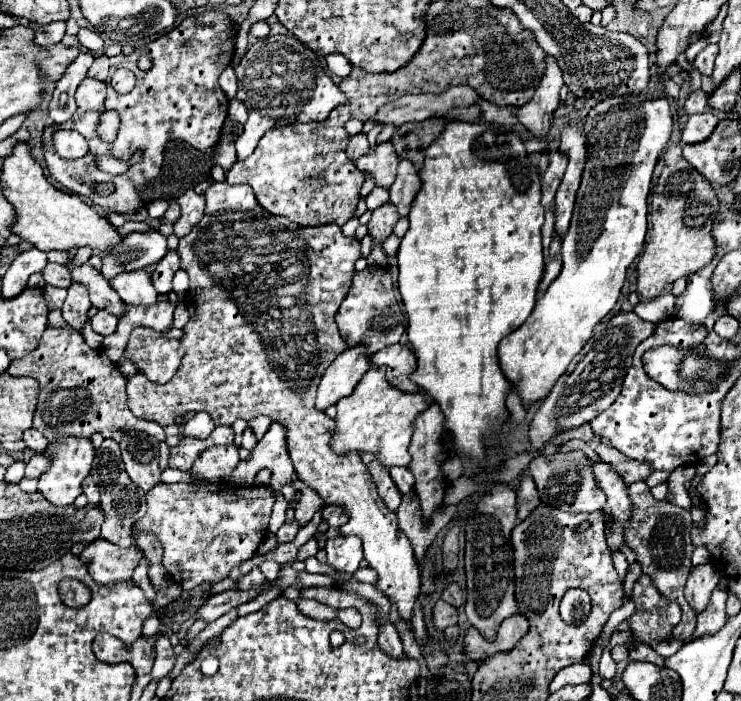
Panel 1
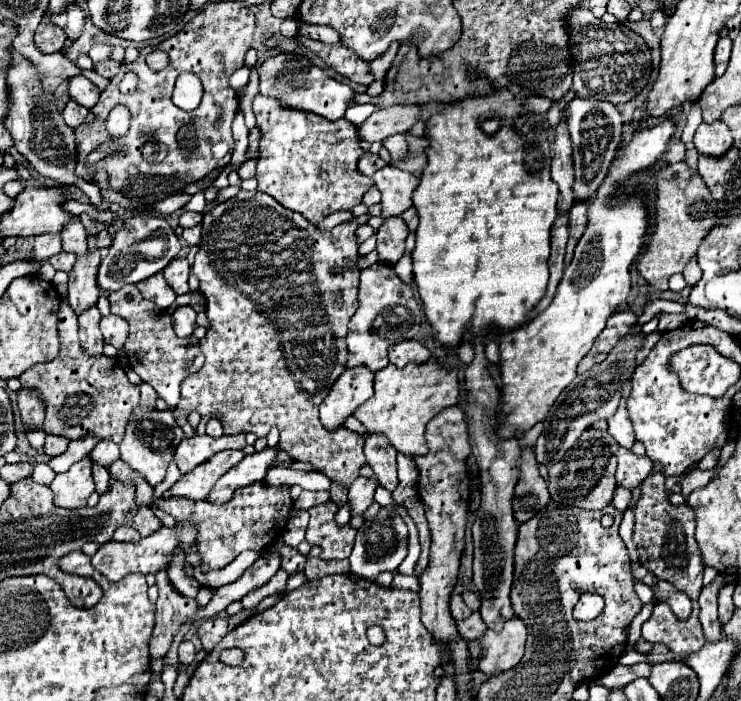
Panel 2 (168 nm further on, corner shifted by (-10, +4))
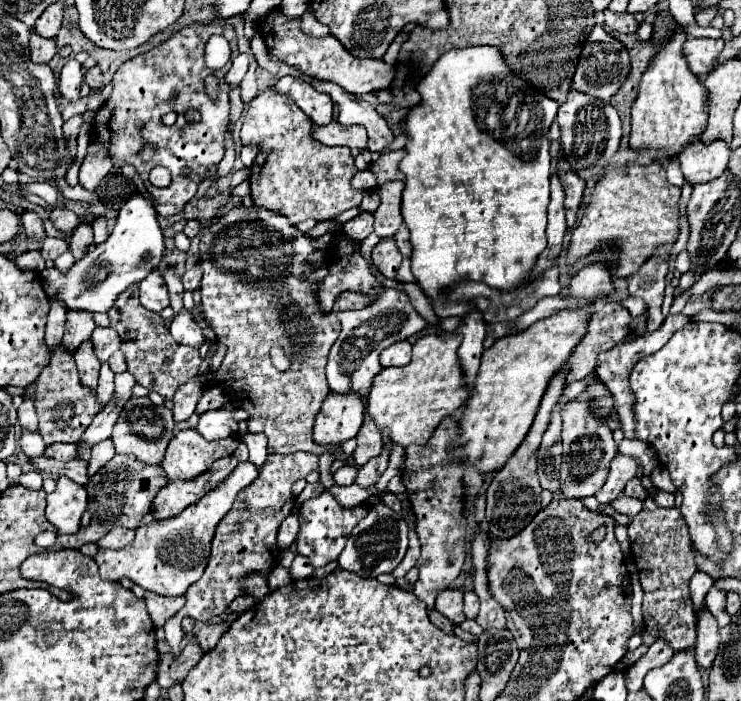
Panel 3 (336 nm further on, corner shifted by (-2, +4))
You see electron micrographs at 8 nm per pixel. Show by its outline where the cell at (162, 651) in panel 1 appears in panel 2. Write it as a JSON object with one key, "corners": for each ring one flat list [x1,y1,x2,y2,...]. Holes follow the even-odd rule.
{"corners":[[182,640,182,642,180,642,180,648,178,648,178,660,180,660,182,664,192,664,194,654,196,654,194,644,188,642,188,640]]}

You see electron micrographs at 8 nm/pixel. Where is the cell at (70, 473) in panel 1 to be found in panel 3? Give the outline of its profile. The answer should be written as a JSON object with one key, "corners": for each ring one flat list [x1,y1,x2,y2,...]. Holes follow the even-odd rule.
{"corners":[[62,476,56,484,56,490,48,494,46,518,62,534,74,534,80,530,80,518,86,510,86,504,88,504,86,488]]}

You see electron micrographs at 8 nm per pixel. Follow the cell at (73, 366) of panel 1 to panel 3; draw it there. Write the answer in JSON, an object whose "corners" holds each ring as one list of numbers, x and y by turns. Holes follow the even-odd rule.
{"corners":[[52,358,50,364,40,372,38,382,30,384,26,388,24,398,28,398,32,392,32,400,38,410,38,422,40,422,40,434,46,442,46,446,56,442,72,442,78,444,82,432,86,426,90,426,92,418,100,412,100,404,96,400,96,394,90,388,84,388,78,378,78,368,72,358]]}

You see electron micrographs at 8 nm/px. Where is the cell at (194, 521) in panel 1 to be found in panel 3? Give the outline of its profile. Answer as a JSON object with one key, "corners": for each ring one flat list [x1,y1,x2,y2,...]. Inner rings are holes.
{"corners":[[306,452,270,454,264,468,260,470,260,476,238,494,232,510,224,516,224,520,216,528,216,534,212,540,212,556,206,566,206,572,196,584,188,588,186,604,164,624,166,640,174,652,180,650,180,642,182,642,180,620,184,616,208,622,224,614,230,602,244,594,244,586,240,582,242,578,250,574,268,576,278,566,280,552,276,544,276,532,280,522,294,508,294,498,290,488,296,480,308,476,316,468,318,468,318,456,314,454,306,454]]}

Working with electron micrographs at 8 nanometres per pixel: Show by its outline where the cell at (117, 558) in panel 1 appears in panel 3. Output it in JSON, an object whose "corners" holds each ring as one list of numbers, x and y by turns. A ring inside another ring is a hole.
{"corners":[[240,462,228,480,224,480,216,490,208,492,200,502,188,506,182,514,168,520,160,520,150,526,140,526,130,546,124,546,122,550,100,548,98,554,94,556,100,568,100,576,104,580,130,578,134,584,142,586,144,590,168,598,186,594,186,590,196,580,200,580,202,572,206,570,210,558,210,544,214,538,214,526,218,526,218,520,222,520,222,516,230,512,238,492,250,486,256,480,256,476,258,476,258,468,254,468,254,464]]}

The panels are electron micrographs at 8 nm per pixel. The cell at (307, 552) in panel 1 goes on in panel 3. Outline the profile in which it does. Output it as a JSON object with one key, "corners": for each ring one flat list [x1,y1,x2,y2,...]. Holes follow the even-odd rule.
{"corners":[[296,554,294,562,292,562,292,566,290,566,290,578,292,578,292,580,306,580,306,578,312,576,312,574,314,574,314,568,312,568,310,560,308,560,306,556]]}

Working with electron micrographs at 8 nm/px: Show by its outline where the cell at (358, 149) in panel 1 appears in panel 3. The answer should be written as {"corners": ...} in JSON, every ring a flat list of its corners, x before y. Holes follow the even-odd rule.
{"corners":[[362,170,362,172,356,172,356,176,352,178,352,188,354,190,374,190,376,188,376,178,370,170]]}

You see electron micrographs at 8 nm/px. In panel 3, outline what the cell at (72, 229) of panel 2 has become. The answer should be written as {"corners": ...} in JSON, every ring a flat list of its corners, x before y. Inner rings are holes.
{"corners":[[54,206,50,210,50,222,58,228,58,230,64,230,64,232,72,232,76,226,78,226,78,216,74,212,70,212,68,208,64,206]]}

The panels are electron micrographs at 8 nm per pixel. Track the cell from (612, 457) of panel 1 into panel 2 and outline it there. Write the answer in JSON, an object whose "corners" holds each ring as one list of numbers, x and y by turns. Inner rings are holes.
{"corners":[[618,448,618,470,616,470,616,482,624,488,636,488,640,482,654,470,654,464,648,456,636,456,628,448]]}

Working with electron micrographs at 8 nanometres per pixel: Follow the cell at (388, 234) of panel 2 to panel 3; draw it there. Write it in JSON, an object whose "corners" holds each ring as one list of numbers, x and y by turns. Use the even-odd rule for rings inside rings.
{"corners":[[394,238,380,240,380,244,372,250,372,262,384,278,394,278,396,276,396,272,400,268,400,262,402,262,402,254,398,252,398,246,396,246]]}

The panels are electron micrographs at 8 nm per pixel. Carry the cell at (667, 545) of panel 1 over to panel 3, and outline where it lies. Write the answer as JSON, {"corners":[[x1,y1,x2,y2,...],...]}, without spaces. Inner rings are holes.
{"corners":[[646,498,642,512,632,518,628,526,632,542,632,558,640,572,640,584,644,590,644,628,654,638,664,638,676,652,686,650,696,642,696,622,692,612,692,600,688,596,688,582,696,572,696,560,692,554,686,520,678,508,660,508,652,498]]}

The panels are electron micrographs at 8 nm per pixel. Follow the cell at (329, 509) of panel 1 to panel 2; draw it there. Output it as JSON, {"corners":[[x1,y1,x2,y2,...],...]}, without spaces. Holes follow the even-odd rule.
{"corners":[[358,478,354,484,348,488,348,506,352,516,360,516,366,512,366,508,374,502,374,490,376,490,378,480,368,480,368,478]]}

